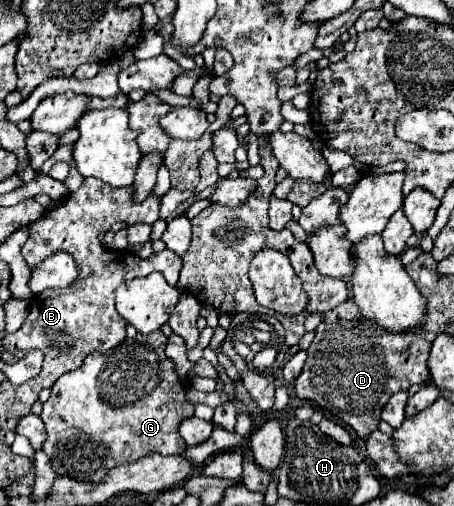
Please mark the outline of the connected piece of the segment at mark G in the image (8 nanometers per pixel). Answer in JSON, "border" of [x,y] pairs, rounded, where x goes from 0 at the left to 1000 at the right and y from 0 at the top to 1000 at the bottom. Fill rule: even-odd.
{"border":[[[355,650],[337,654],[333,662],[302,662],[293,674],[275,670],[267,682],[249,686],[240,698],[200,698],[187,717],[178,721],[178,729],[165,729],[165,733],[152,733],[143,741],[134,741],[117,765],[112,765],[112,785],[95,796],[95,816],[86,820],[99,836],[99,848],[104,848],[104,872],[95,875],[95,891],[108,899],[112,915],[117,915],[117,927],[126,939],[148,939],[156,947],[170,947],[170,951],[196,951],[196,955],[218,955],[240,927],[267,919],[267,915],[293,915],[311,903],[324,903],[333,895],[355,895],[355,899],[399,899],[412,879],[407,872],[399,872],[399,860],[394,860],[394,840],[425,820],[425,800],[412,792],[412,781],[407,781],[407,765],[403,757],[394,753],[390,737],[385,737],[385,721],[381,713],[363,702],[363,678],[368,678],[368,666],[359,662]]]}

